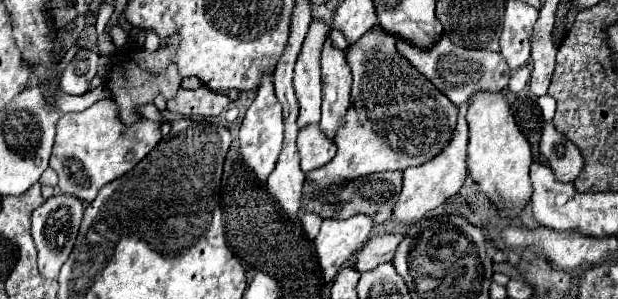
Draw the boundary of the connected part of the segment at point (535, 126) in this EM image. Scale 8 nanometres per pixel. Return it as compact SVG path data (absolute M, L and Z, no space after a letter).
M523 90L523 92L517 94L517 98L515 98L515 102L511 106L513 106L513 114L515 114L515 120L517 120L517 126L521 128L523 136L529 140L529 144L533 148L533 160L541 162L541 164L547 164L545 158L539 152L539 138L541 138L545 120L541 116L541 110L537 106L535 96Z

